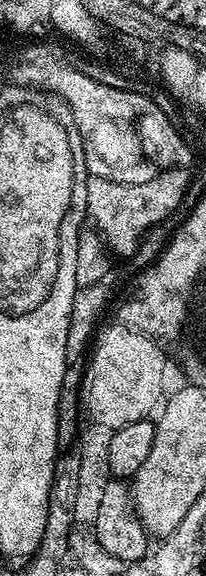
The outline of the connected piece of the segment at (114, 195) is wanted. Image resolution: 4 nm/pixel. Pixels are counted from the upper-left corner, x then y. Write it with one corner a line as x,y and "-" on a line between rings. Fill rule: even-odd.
170,168
167,172
156,174
156,178
148,178
148,182
139,184
121,184
90,176
86,182
85,200
85,208
90,208
90,212
85,212
82,224
92,228
92,220
98,218
98,230
104,232
106,240
110,240
110,248
130,252
134,242
144,238
150,228
164,221
185,198
186,187
190,184
188,173
186,168
-
92,208
94,212
98,208
98,216
92,216

